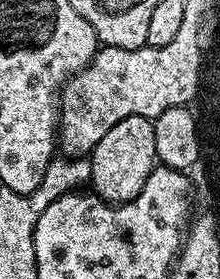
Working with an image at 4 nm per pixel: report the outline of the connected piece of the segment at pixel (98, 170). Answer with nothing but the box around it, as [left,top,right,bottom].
[88,115,158,205]

